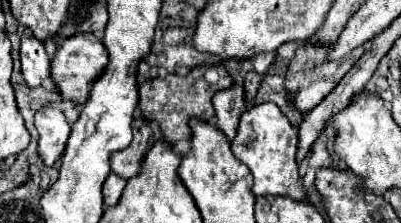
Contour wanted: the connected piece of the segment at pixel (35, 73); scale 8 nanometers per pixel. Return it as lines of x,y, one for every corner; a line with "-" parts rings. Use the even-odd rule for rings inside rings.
22,35
20,61
22,61
22,77
28,87
38,87
42,79
50,75
50,57
46,55
42,41
38,41
32,35

